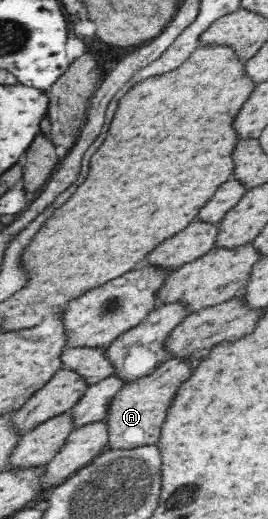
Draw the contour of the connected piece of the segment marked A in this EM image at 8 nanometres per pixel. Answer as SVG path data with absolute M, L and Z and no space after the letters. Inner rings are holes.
M169 358L149 376L125 383L110 400L106 416L102 420L107 425L108 432L106 449L130 450L156 444L164 425L166 410L172 404L172 398L177 396L182 382L190 378L194 366L196 364L185 362L184 359Z

